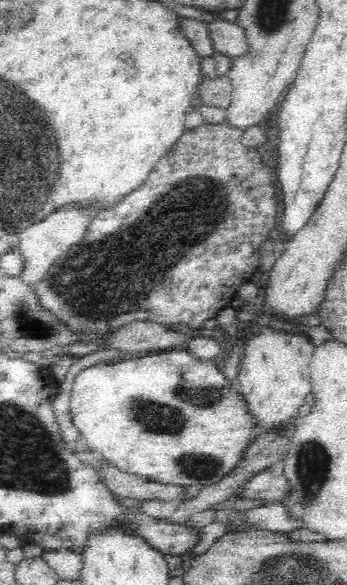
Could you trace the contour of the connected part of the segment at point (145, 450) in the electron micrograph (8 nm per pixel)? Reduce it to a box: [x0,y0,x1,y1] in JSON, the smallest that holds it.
[69,347,260,488]

